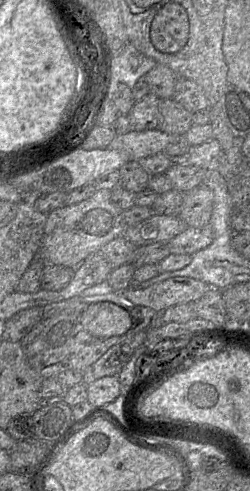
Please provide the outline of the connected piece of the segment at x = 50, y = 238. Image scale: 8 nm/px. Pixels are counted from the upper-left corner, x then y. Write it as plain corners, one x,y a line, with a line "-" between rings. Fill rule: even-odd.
97,190
87,200
65,205
47,214
38,259
41,259
44,264
76,268
90,254
100,250
118,236
122,236
124,230
124,210
112,202
110,190

